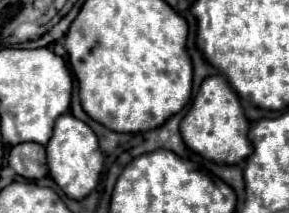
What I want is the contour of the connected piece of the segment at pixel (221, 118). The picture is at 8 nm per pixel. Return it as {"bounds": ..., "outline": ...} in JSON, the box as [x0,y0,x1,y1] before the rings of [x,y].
{"bounds":[180,75,252,165],"outline":[[[222,75],[206,77],[202,81],[200,91],[194,97],[190,111],[186,113],[186,117],[180,123],[180,131],[182,131],[186,145],[194,153],[198,153],[214,163],[222,163],[222,165],[236,165],[250,155],[252,147],[250,147],[250,139],[248,139],[248,127],[250,127],[250,123],[242,111],[238,95],[226,83],[226,79]]]}

